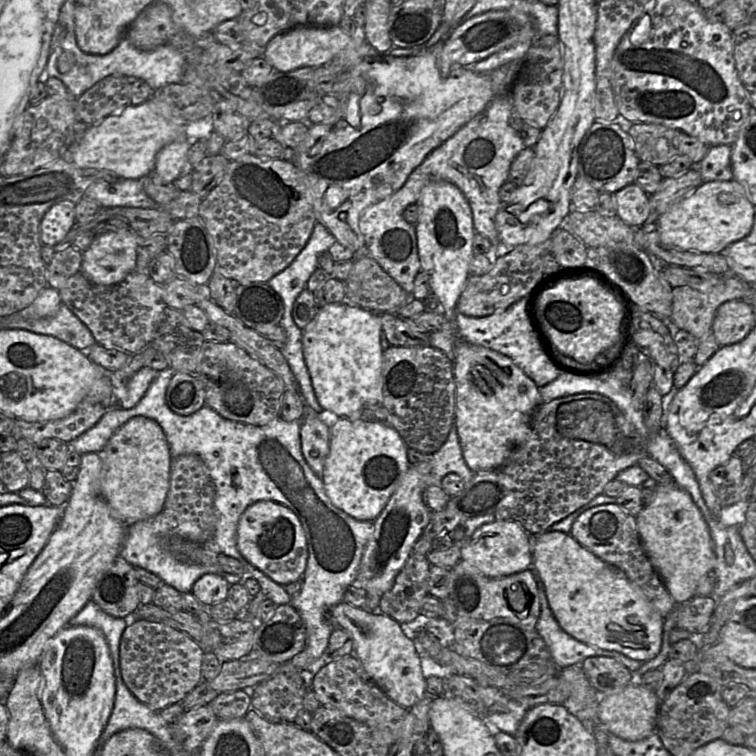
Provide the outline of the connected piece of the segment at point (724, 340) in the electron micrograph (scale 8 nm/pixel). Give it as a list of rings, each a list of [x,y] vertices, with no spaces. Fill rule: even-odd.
[[[742,299],[721,304],[715,314],[711,332],[720,346],[742,341],[755,326],[751,304]]]

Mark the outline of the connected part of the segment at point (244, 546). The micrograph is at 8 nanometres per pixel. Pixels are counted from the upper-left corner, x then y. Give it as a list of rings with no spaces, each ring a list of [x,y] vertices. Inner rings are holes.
[[[258,501],[240,516],[237,547],[251,565],[274,582],[286,585],[302,578],[308,559],[305,533],[300,521],[287,507],[273,501]]]

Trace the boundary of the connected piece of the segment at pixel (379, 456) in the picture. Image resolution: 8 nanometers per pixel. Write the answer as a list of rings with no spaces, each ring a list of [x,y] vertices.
[[[339,418],[329,428],[329,453],[321,476],[332,504],[356,520],[374,521],[409,467],[407,449],[391,426]]]

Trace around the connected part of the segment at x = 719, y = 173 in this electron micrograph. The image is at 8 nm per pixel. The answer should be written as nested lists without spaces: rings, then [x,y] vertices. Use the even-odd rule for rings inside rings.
[[[731,145],[710,147],[706,156],[698,164],[694,164],[699,170],[703,182],[734,179],[731,154]]]

